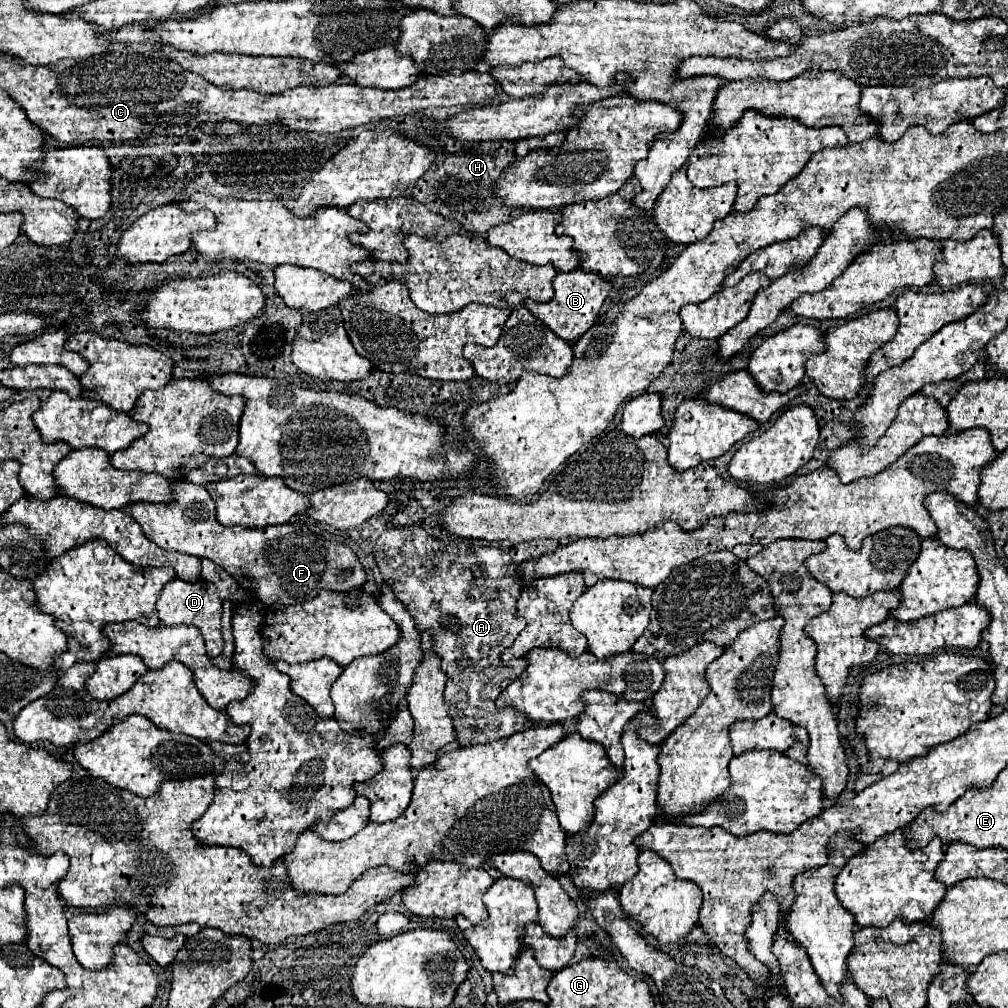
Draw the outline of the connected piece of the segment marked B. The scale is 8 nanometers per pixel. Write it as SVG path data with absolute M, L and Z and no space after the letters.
M573 270L573 272L557 272L555 280L553 280L553 288L555 288L555 296L551 302L539 304L539 302L525 302L525 308L537 316L543 324L547 324L559 338L567 340L567 342L575 342L581 338L581 334L585 334L597 314L599 308L603 306L605 298L611 292L611 282L607 282L605 278L599 278L597 274L591 272L583 272L583 270Z

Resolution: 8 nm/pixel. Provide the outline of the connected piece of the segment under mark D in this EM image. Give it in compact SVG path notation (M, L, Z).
M171 580L157 600L157 614L163 626L175 626L175 624L191 624L197 626L205 638L207 656L215 658L223 650L223 638L221 638L221 598L209 582L185 582L185 580Z

